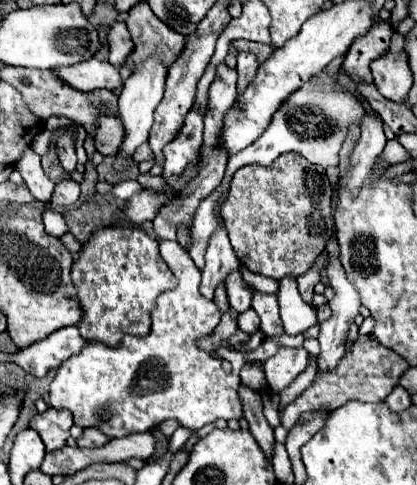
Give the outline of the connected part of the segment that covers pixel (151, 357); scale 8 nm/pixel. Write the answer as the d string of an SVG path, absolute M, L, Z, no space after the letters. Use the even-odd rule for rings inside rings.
M157 238L157 242L159 254L177 276L179 286L157 298L151 332L145 338L127 334L117 348L109 348L99 342L85 344L79 354L61 362L49 390L49 404L53 408L67 408L77 426L97 428L109 438L145 432L167 418L179 420L181 426L189 430L199 430L217 418L241 418L237 382L241 382L239 373L244 363L265 361L281 346L303 347L306 338L318 338L319 335L317 323L297 336L284 333L279 338L265 338L257 349L246 354L221 346L216 351L217 356L232 365L231 373L225 374L219 358L195 346L197 338L209 336L215 330L221 310L215 302L201 296L201 272L195 268L189 252L173 240Z

